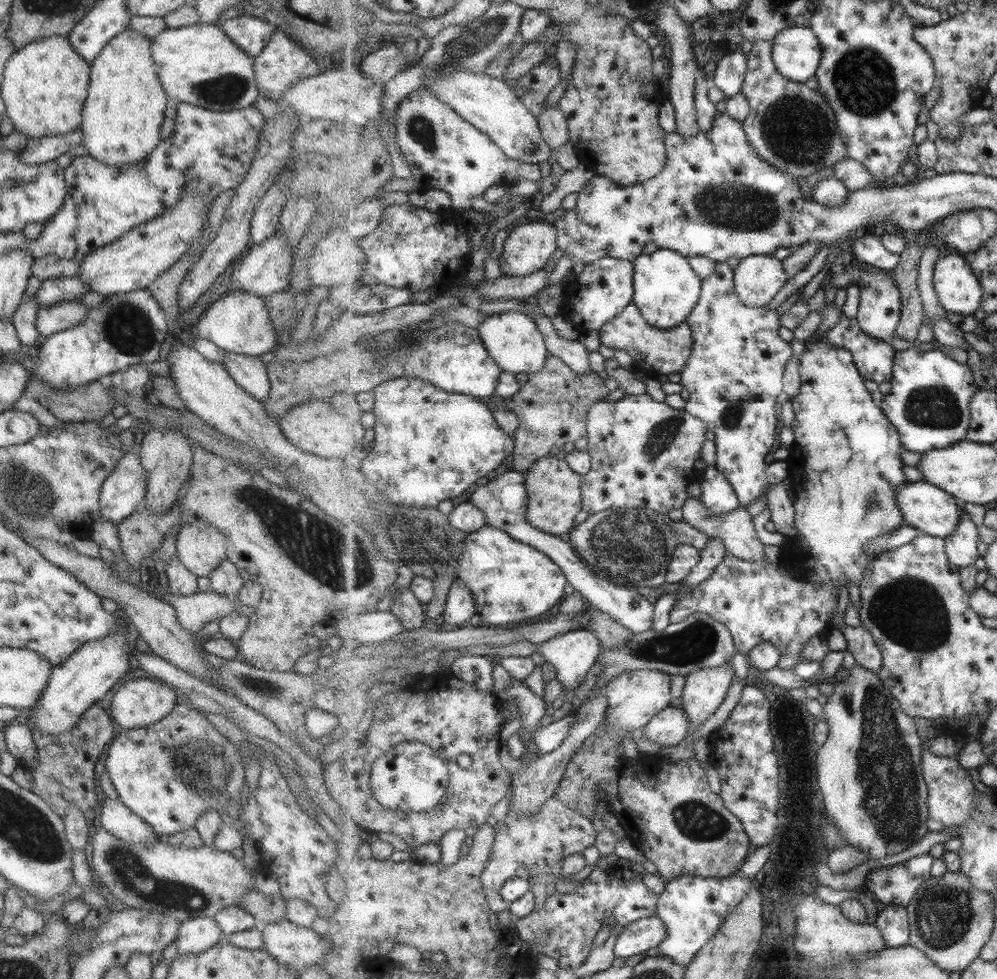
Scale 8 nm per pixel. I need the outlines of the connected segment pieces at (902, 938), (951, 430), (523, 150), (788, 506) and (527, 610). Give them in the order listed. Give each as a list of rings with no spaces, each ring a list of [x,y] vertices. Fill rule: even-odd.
[[[891,905],[881,908],[875,923],[883,932],[887,946],[899,948],[909,945],[911,927],[907,907]]]
[[[909,348],[897,352],[893,368],[891,391],[885,396],[880,407],[901,436],[903,448],[923,455],[931,450],[949,448],[967,438],[971,426],[971,400],[981,388],[975,384],[971,368],[967,364],[939,364],[939,349],[932,348],[921,352],[917,348]]]
[[[464,71],[432,79],[425,89],[435,92],[441,101],[451,105],[464,120],[491,137],[507,156],[527,164],[551,162],[551,146],[542,136],[538,118],[504,80],[485,73]]]
[[[782,483],[775,484],[766,495],[768,507],[771,509],[771,520],[776,526],[776,531],[787,539],[796,536],[795,519],[797,512],[794,501],[789,493],[792,487],[785,487]]]
[[[485,526],[478,532],[473,532],[465,540],[462,556],[454,573],[454,582],[463,584],[473,594],[478,614],[483,616],[484,626],[487,627],[531,623],[533,618],[549,612],[555,604],[559,604],[567,588],[567,577],[549,556],[533,546],[515,540],[505,532],[505,529],[491,526]]]

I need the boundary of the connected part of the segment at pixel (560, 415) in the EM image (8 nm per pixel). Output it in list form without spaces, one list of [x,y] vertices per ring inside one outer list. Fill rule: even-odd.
[[[550,355],[543,371],[529,374],[528,381],[519,393],[509,398],[481,397],[493,411],[497,406],[507,406],[520,420],[515,432],[515,452],[511,470],[528,473],[529,469],[543,457],[554,457],[563,450],[567,442],[577,442],[579,438],[589,438],[589,409],[597,402],[607,400],[610,391],[605,386],[605,375],[594,371],[579,374],[561,360]]]

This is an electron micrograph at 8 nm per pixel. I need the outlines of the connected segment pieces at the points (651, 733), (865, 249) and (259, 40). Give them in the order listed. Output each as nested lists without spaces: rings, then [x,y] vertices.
[[[669,706],[662,710],[645,727],[645,734],[651,742],[662,746],[675,746],[683,742],[691,729],[691,720],[682,707]]]
[[[862,233],[852,244],[853,254],[859,261],[863,261],[881,270],[893,271],[901,262],[901,255],[885,248],[881,237]]]
[[[244,15],[223,20],[218,27],[235,46],[251,58],[263,50],[276,29],[261,18]]]

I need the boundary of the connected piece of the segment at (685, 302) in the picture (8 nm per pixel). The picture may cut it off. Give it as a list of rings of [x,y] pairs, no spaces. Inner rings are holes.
[[[667,248],[639,256],[634,260],[635,294],[633,302],[641,309],[647,322],[655,328],[669,330],[687,322],[689,314],[698,304],[702,294],[703,279],[689,262],[688,257]]]

